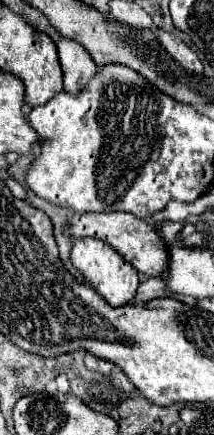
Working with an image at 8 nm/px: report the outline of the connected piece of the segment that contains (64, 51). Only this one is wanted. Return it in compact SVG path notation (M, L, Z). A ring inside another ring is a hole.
M63 38L57 48L65 78L65 92L73 96L81 94L81 90L87 88L87 82L97 74L95 62L89 58L87 50L81 50L77 42L67 42L67 38Z

